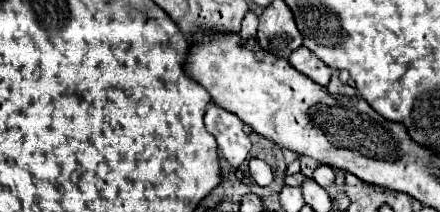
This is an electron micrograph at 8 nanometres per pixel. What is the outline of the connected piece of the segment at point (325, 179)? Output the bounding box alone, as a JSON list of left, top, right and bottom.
[313,164,335,188]

